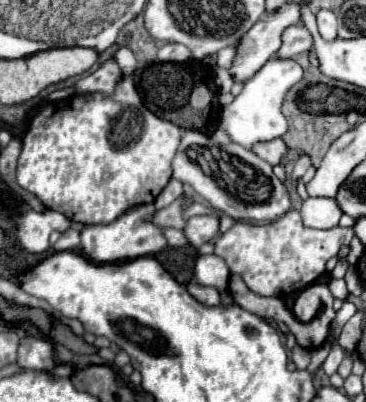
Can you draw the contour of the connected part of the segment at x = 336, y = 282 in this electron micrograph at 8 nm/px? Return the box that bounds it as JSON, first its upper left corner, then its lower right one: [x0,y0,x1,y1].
[329,279,349,299]

